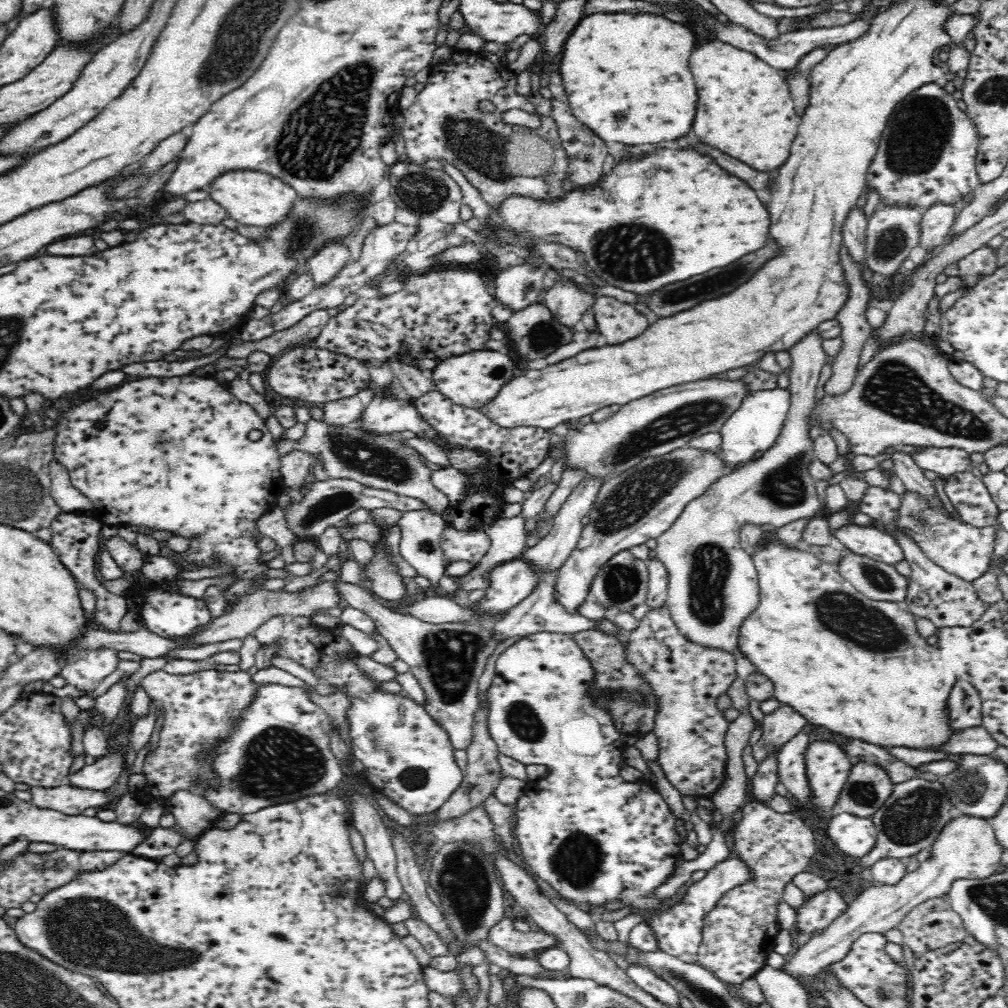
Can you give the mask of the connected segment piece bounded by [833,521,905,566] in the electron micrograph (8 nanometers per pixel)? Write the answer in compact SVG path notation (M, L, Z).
M852 521L833 534L848 549L890 566L905 560L904 550L896 538L875 528L856 525Z

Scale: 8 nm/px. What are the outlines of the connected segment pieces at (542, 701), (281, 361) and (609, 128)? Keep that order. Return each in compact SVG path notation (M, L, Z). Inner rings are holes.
M535 632L519 638L518 641L500 653L495 668L496 672L486 695L488 701L490 701L488 730L496 741L499 754L511 757L526 765L542 764L547 769L546 776L535 784L531 781L525 784L520 802L517 801L515 835L524 860L536 872L538 877L548 883L561 898L570 900L586 912L616 900L623 904L630 903L633 910L644 914L662 908L665 899L654 899L652 892L654 892L656 886L660 886L668 878L676 863L682 858L680 846L683 841L680 839L675 825L678 819L672 814L668 804L655 788L643 781L627 782L620 776L620 770L626 765L623 753L628 748L629 740L624 738L616 728L612 713L606 706L606 702L602 700L601 695L594 694L594 688L597 684L596 669L592 667L586 653L572 639L572 635L570 636L568 633Z
M299 346L291 348L288 352L279 354L278 360L274 361L268 368L266 380L272 390L278 392L286 398L295 398L302 400L311 406L324 406L326 403L337 402L356 396L361 390L368 389L372 376L368 372L368 365L361 362L360 359L354 358L348 354L325 350L324 348Z
M592 14L586 15L580 20L579 24L574 28L572 34L563 44L563 50L560 52L560 58L557 60L557 69L561 74L563 86L565 88L565 96L571 108L572 114L582 124L585 124L590 131L594 132L598 138L604 142L620 142L624 146L636 146L636 144L662 144L662 142L672 142L682 138L682 134L688 134L692 130L694 124L694 116L696 116L696 102L698 102L698 94L696 94L696 86L692 80L692 72L688 68L688 56L694 48L694 38L692 32L684 26L684 23L670 22L664 20L664 16L652 16L651 14Z

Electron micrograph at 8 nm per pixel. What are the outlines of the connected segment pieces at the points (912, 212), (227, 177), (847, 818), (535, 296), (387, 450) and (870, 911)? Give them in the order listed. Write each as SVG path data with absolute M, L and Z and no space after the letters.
M884 203L876 206L874 214L867 220L865 230L865 260L868 267L880 276L890 279L896 274L910 250L919 245L923 210L906 203Z
M253 170L228 172L214 180L206 190L212 199L228 211L232 220L262 229L272 229L282 224L299 198L296 191L283 180Z
M843 813L830 818L827 824L828 836L848 856L864 856L876 842L877 829L870 817Z
M518 264L500 271L496 278L496 301L518 312L538 301L544 290L543 266Z
M310 419L305 424L305 433L300 439L282 439L278 441L278 455L285 456L298 450L304 454L318 456L322 470L329 479L355 480L358 484L374 490L387 490L398 496L407 496L424 500L432 512L440 512L449 507L449 500L444 492L432 483L432 472L426 465L427 458L418 453L404 438L394 438L390 433L368 431L362 425L362 419L350 424L336 425L328 421Z
M956 815L938 835L931 846L932 858L915 870L907 872L898 884L881 884L869 887L853 901L849 901L846 911L840 913L821 932L810 937L804 946L794 952L792 958L785 958L779 970L792 978L802 980L804 976L816 977L824 967L843 959L851 949L851 944L867 932L886 933L902 920L918 904L932 898L940 898L950 892L956 878L986 879L998 874L1002 868L1004 847L998 843L995 829L990 823L976 817Z

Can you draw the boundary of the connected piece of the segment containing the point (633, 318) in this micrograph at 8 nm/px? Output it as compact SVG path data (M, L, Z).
M596 297L591 308L596 320L597 334L604 336L607 346L633 340L650 326L644 314L616 298Z

